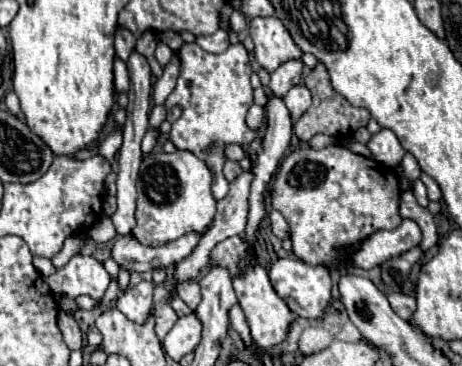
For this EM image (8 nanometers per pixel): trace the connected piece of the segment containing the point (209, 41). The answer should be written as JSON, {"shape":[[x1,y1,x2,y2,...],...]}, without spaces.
{"shape":[[219,28,219,32,215,32,211,36,197,36,195,42,201,44,201,48,205,52,211,52,211,54,219,54,219,52,225,52,229,48,229,36,223,28]]}

